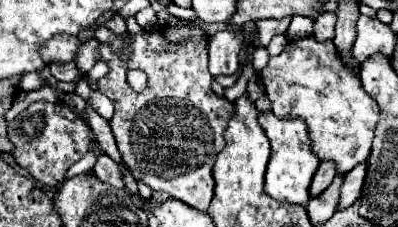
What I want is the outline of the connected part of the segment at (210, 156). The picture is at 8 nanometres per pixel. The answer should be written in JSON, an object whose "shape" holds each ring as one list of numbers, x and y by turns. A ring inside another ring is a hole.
{"shape":[[184,21,184,25,142,31,136,35,128,33,128,39,130,47,122,61,110,51,106,43,100,43,100,59,110,65,110,71,106,77,98,79,100,93,114,103,114,117,110,119,110,125,122,161,128,165,136,181,146,183,152,191,164,191,198,211,206,211,214,197,212,165,216,161,216,155,226,145,224,129,228,127,228,121,234,113,234,103,218,97,210,87,212,75,208,71,208,35,198,27,198,21],[128,69,142,69,148,75,148,87,142,93,136,93,128,85]]}

